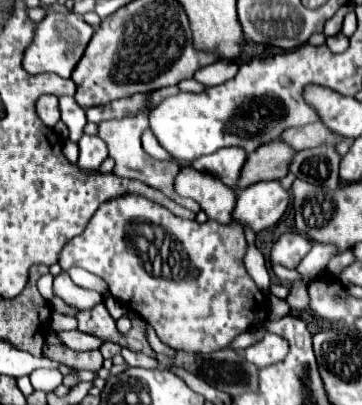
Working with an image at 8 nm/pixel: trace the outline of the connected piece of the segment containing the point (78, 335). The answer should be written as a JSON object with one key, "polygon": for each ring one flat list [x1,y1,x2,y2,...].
{"polygon":[[52,330,50,334,56,336,60,340,60,344,64,344,64,346,76,350,76,352,94,350,94,348,100,348,102,342,106,342,104,338,98,338,98,336,92,336,92,334,84,334,80,330,72,330,72,332,56,332,56,330]]}

